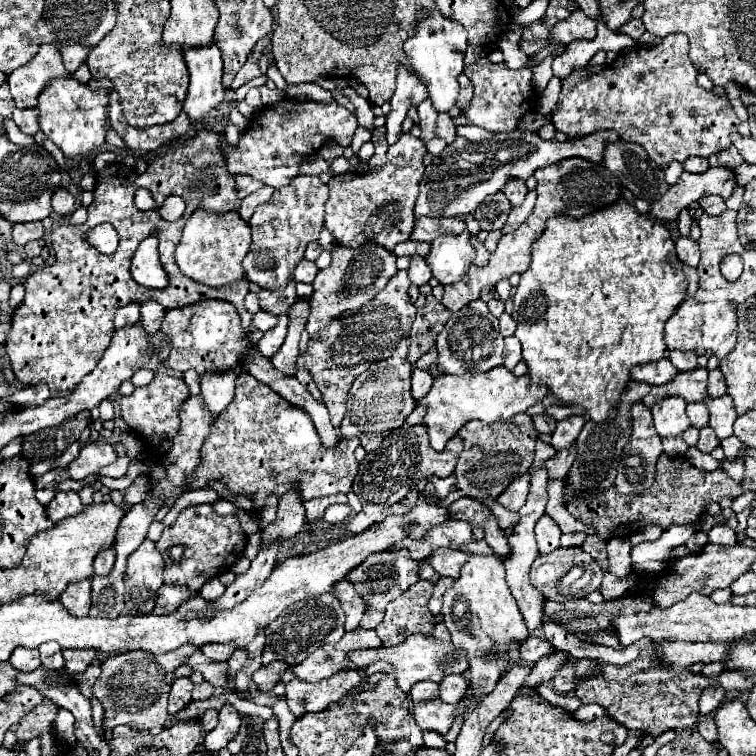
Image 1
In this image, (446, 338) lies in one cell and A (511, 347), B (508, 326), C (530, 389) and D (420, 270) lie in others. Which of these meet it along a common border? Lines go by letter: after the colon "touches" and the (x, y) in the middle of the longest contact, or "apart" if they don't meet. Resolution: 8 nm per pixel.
A: touches (502, 351)
B: touches (499, 329)
C: touches (473, 373)
D: apart

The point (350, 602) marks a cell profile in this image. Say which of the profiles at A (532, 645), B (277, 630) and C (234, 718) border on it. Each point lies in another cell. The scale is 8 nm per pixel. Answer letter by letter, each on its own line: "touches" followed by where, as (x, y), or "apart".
A: apart
B: touches (343, 611)
C: apart

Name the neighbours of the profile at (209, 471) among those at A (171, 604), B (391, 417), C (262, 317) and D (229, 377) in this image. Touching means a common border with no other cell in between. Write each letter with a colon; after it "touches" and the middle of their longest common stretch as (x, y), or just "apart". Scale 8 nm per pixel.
A: apart
B: touches (350, 437)
C: apart
D: touches (233, 394)

